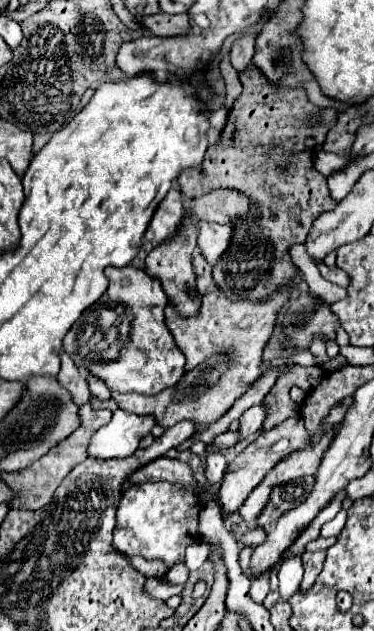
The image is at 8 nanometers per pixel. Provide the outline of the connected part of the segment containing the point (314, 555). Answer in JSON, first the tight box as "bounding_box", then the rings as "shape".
{"bounding_box":[301,552,325,590],"shape":[[[303,552],[301,560],[303,560],[303,568],[305,568],[301,590],[305,590],[319,576],[319,572],[323,568],[323,562],[325,562],[325,552]]]}

